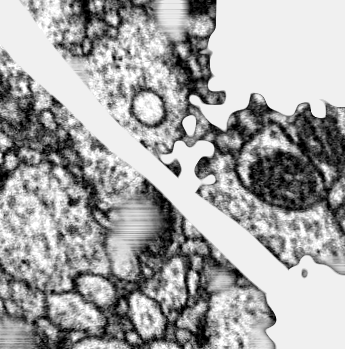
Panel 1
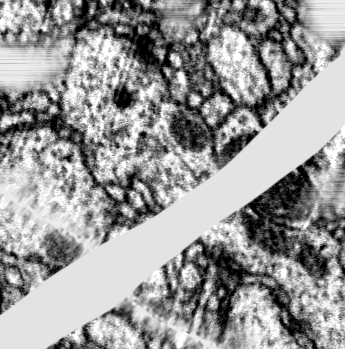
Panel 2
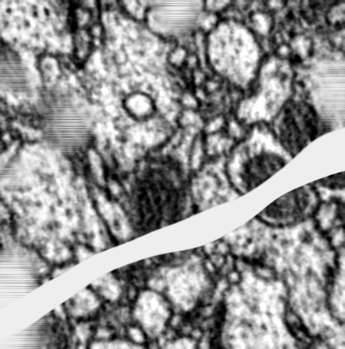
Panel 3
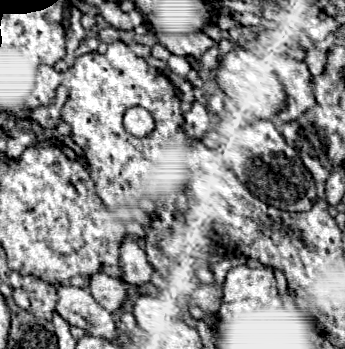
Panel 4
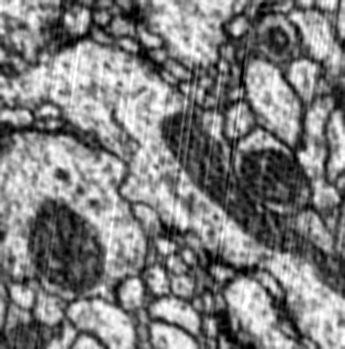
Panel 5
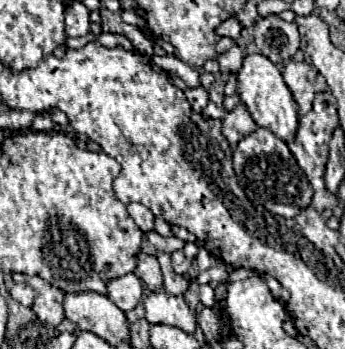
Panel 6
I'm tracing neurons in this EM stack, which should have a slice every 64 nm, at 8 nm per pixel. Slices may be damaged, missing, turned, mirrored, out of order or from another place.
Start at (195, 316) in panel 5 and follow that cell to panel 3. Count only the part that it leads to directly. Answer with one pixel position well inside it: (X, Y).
(151, 311)

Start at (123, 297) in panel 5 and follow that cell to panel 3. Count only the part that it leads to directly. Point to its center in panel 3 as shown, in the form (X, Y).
(106, 284)

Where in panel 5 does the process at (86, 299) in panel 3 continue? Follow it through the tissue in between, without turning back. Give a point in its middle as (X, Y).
(106, 322)

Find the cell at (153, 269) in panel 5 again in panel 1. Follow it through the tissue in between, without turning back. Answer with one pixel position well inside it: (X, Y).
(125, 264)

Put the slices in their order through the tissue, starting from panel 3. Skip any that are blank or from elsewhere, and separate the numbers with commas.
3, 1, 4, 2, 6, 5

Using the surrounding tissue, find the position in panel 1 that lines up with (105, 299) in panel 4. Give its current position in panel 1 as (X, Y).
(101, 300)

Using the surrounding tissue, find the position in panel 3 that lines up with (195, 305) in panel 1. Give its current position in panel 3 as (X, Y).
(210, 297)

